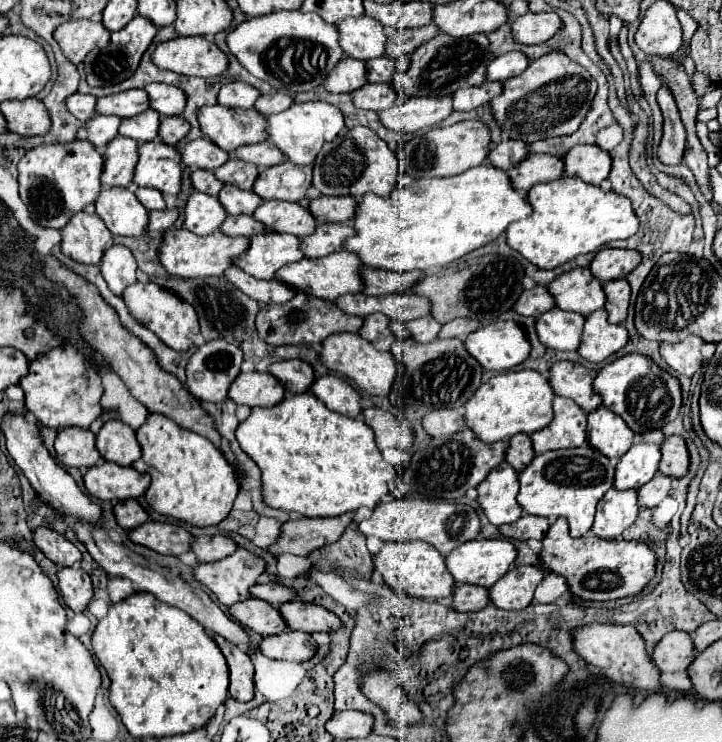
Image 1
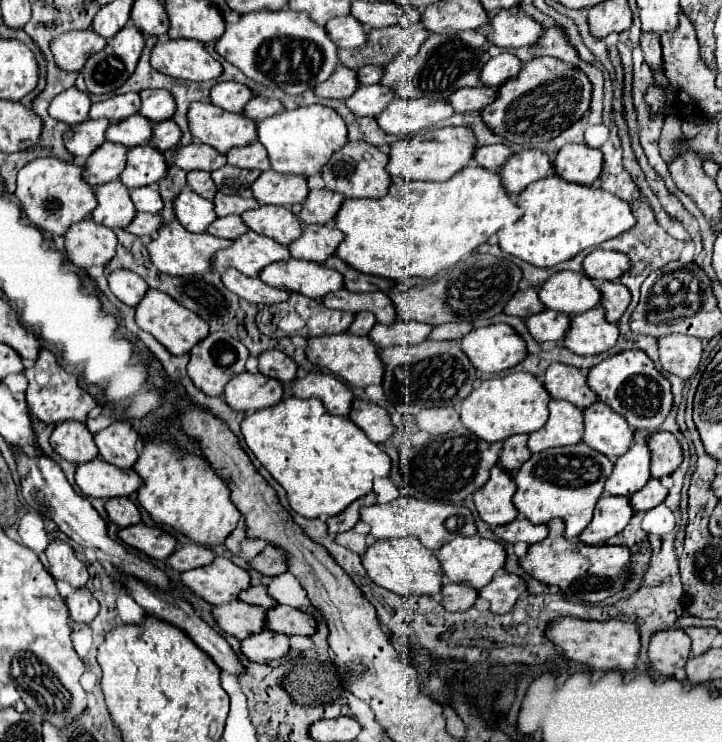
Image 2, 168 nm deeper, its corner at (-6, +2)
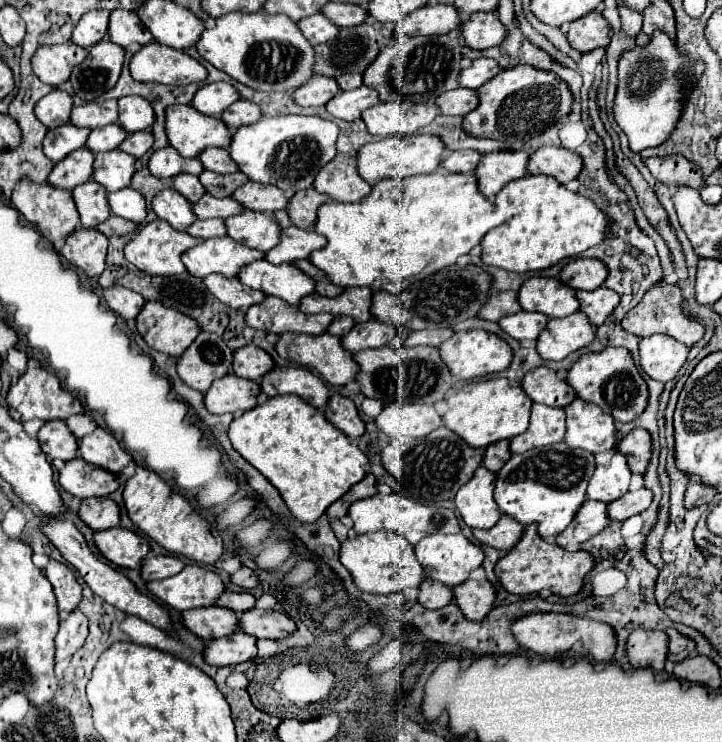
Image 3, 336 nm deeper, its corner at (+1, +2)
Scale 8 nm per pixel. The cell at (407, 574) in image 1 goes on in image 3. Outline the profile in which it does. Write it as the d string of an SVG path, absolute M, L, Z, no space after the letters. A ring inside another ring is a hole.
M373 531L365 535L355 535L353 539L345 539L341 543L339 561L353 575L355 585L365 593L397 593L405 587L419 587L423 581L423 567L415 557L413 545L393 531Z

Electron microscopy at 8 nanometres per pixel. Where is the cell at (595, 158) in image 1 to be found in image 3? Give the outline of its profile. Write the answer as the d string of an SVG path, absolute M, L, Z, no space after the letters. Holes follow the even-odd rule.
M541 147L529 157L527 173L555 177L561 185L575 179L583 169L581 157L563 147Z

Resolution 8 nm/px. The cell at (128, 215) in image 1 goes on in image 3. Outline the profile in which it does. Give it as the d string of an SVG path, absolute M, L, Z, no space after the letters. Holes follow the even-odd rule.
M87 181L83 185L77 185L73 191L73 201L77 205L79 211L79 219L83 227L95 227L99 223L103 223L109 215L109 203L107 203L107 191L95 183L95 181Z

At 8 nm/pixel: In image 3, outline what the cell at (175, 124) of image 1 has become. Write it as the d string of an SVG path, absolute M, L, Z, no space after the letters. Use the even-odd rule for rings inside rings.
M137 131L137 133L131 133L125 137L125 141L119 145L121 151L133 155L135 159L141 159L153 145L153 135L151 131Z

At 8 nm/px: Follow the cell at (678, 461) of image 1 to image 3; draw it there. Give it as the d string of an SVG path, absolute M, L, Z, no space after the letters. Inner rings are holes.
M633 429L627 437L617 441L615 449L629 461L633 473L645 473L651 457L651 435L645 429Z

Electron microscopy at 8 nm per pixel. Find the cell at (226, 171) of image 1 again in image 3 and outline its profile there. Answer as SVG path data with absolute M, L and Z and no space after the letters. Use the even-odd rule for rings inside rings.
M203 171L199 175L199 179L201 179L201 185L205 187L205 191L211 193L213 197L231 197L237 187L247 183L247 177L241 171L237 171L233 175L217 175L213 171Z

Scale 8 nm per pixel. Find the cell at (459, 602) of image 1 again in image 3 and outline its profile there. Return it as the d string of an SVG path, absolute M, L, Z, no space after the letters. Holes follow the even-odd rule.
M427 577L421 581L419 597L417 601L427 609L441 609L443 605L453 601L453 591L449 591L447 585L441 585L439 581L429 581Z

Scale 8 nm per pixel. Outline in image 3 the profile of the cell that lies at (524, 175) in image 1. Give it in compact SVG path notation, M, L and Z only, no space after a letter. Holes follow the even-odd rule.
M497 151L481 157L475 177L481 193L485 197L497 195L501 187L513 179L521 179L527 175L529 155L523 151Z

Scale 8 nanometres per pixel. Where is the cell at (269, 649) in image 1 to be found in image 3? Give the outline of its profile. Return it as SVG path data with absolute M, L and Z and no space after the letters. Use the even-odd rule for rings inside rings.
M237 629L229 637L209 641L203 657L205 663L213 667L231 667L243 661L253 661L257 657L257 639Z

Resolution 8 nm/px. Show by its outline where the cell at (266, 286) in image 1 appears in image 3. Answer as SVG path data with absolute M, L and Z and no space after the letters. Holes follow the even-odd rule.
M213 273L213 275L205 277L203 281L205 281L205 287L209 289L209 293L213 293L223 305L233 307L233 309L247 309L265 299L265 295L261 291L249 289L243 283L239 283L237 279L225 279L219 273Z

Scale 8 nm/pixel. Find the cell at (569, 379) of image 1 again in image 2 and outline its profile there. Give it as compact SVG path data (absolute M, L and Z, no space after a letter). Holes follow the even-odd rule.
M552 363L544 373L544 387L552 395L552 399L570 401L580 409L586 409L588 405L598 401L596 393L588 387L582 371L572 365Z

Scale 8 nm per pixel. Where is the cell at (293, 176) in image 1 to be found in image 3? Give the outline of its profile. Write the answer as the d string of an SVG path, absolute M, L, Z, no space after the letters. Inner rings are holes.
M247 181L239 189L235 189L233 199L239 201L245 209L263 211L263 213L275 213L287 207L287 197L283 195L281 189L257 181Z

